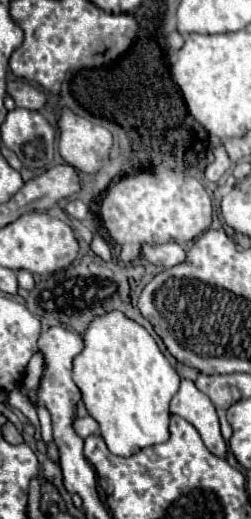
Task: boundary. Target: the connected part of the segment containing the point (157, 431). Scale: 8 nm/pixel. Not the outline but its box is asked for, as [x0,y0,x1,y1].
[72,311,180,457]

